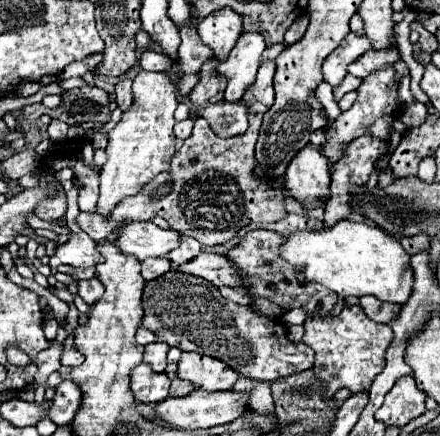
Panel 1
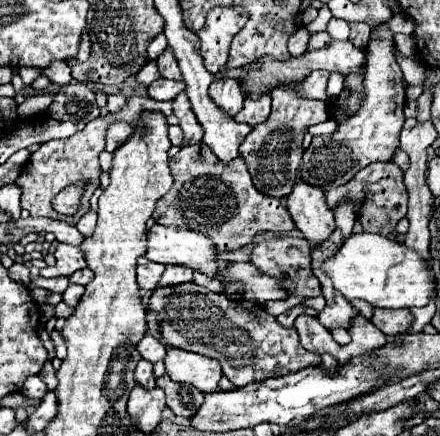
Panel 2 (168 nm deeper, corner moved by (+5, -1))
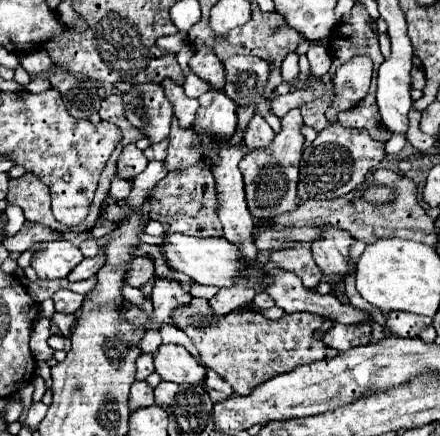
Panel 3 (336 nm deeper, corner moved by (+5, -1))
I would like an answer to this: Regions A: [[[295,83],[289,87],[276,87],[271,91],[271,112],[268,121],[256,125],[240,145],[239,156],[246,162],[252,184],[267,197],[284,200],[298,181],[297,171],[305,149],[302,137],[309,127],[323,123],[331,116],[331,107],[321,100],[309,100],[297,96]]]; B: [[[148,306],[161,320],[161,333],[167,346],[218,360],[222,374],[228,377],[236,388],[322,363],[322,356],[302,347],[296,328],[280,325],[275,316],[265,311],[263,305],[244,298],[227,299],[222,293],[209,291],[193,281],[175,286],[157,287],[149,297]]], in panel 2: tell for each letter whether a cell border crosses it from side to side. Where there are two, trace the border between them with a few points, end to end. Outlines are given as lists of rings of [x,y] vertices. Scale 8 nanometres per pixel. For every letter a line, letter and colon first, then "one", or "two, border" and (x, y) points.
A: one
B: one

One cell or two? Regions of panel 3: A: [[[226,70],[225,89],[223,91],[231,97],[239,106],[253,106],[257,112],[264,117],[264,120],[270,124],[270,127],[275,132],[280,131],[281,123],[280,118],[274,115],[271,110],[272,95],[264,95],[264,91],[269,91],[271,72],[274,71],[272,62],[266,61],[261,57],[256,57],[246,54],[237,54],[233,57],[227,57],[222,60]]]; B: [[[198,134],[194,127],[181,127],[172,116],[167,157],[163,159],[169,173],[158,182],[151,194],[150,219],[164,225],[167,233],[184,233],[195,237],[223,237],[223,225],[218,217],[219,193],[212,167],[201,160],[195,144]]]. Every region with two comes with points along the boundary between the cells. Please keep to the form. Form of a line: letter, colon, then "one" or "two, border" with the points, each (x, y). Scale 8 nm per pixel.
A: one
B: two, border (200, 160), (184, 168), (173, 168), (169, 172)

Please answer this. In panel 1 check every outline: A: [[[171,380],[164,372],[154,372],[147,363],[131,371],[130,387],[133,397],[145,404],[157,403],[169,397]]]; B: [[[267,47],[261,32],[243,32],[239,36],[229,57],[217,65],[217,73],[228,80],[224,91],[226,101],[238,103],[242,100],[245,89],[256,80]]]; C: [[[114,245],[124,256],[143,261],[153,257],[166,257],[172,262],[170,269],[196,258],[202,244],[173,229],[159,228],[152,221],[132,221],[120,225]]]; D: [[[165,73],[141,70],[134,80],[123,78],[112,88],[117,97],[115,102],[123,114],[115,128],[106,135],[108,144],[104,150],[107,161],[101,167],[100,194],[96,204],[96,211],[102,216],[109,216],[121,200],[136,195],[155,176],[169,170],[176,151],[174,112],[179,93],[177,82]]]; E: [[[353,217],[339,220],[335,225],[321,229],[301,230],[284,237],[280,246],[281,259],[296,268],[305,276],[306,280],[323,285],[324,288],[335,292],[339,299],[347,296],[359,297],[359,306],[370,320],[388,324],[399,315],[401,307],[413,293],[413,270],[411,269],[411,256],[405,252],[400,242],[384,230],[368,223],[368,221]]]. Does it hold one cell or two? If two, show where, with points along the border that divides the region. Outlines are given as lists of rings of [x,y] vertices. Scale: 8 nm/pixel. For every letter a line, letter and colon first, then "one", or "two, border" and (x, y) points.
A: one
B: one
C: two, border (180, 234), (179, 243), (165, 256)
D: two, border (132, 80), (130, 86), (132, 101), (126, 108), (122, 109)
E: two, border (359, 297), (366, 294), (375, 295), (379, 299), (401, 305)

